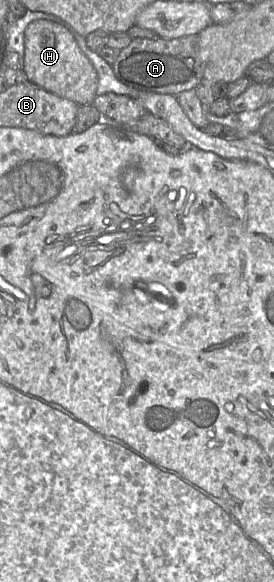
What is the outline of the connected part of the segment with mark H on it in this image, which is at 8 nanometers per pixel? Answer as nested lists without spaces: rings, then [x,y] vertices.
[[[38,19],[28,24],[24,33],[24,55],[21,68],[30,82],[61,98],[71,100],[77,105],[90,105],[97,96],[98,76],[94,66],[81,51],[74,36],[56,22]]]

